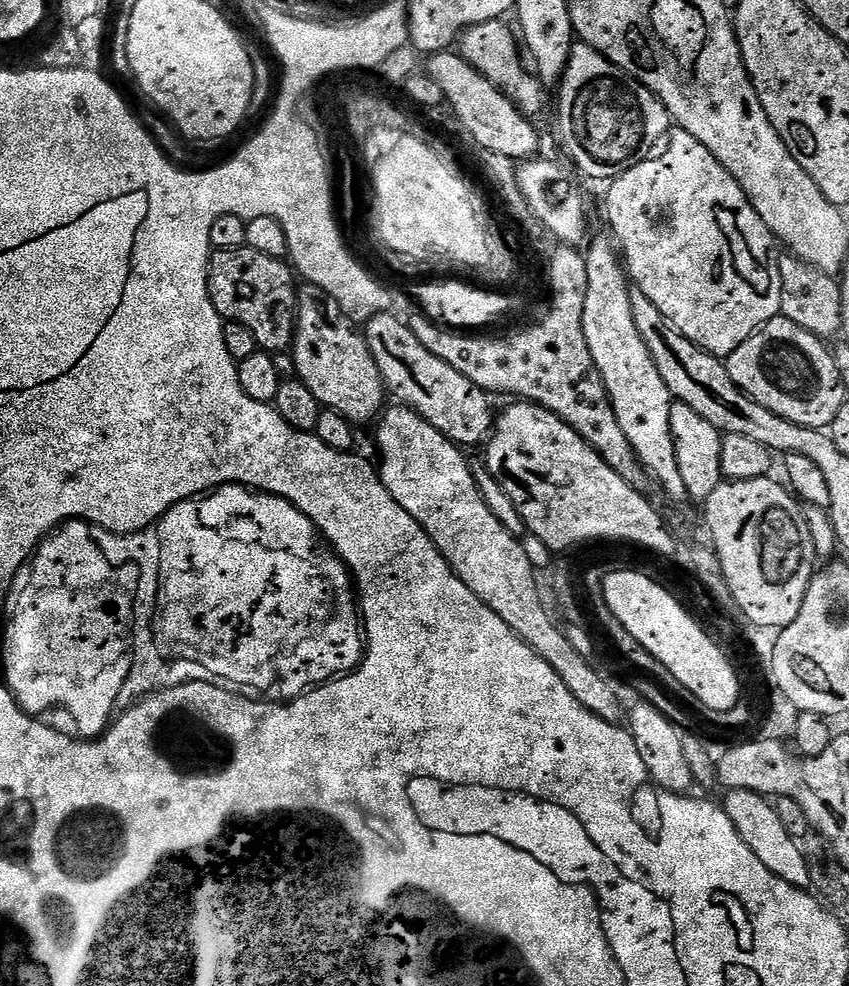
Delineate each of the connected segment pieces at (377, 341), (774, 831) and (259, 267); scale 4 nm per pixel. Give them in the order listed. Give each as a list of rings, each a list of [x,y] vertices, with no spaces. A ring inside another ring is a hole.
[[[385,314],[376,316],[366,324],[368,349],[374,354],[376,365],[384,375],[385,385],[396,391],[397,401],[403,402],[413,412],[419,412],[423,420],[428,420],[447,440],[457,446],[480,444],[493,435],[494,412],[489,393],[472,384],[470,378],[458,374],[454,366],[442,362],[408,329],[403,319]]]
[[[748,788],[729,789],[722,799],[724,813],[734,822],[739,830],[739,836],[758,857],[759,861],[776,877],[790,882],[795,888],[809,889],[809,859],[806,860],[801,845],[786,831],[781,818],[776,812],[775,805],[763,794],[750,791]],[[769,800],[769,802],[767,801]]]
[[[247,246],[236,248],[233,252],[217,251],[212,257],[210,283],[214,306],[225,321],[249,328],[257,345],[269,354],[288,352],[296,338],[298,276],[288,266],[285,261],[258,254]]]

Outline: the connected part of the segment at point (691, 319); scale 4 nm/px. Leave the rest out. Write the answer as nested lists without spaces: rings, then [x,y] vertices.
[[[683,130],[673,131],[667,137],[666,147],[660,154],[661,156],[657,160],[652,160],[653,158],[641,160],[639,164],[635,164],[634,167],[626,170],[607,185],[608,224],[612,227],[613,234],[620,239],[621,246],[624,247],[622,256],[635,287],[641,288],[646,294],[646,298],[650,298],[650,302],[654,302],[654,306],[658,306],[658,310],[662,310],[664,317],[690,342],[694,342],[698,347],[709,352],[711,356],[726,358],[731,352],[738,350],[738,346],[742,346],[742,342],[746,342],[765,324],[769,324],[775,316],[781,315],[782,270],[780,261],[782,252],[778,247],[776,237],[766,226],[766,222],[762,222],[762,218],[758,218],[758,214],[748,201],[748,196],[742,190],[742,186],[724,169],[722,162],[718,162],[718,158],[714,158],[714,154],[710,154],[710,150],[706,146],[702,146],[702,142],[698,142],[698,138],[694,138],[694,134]]]

